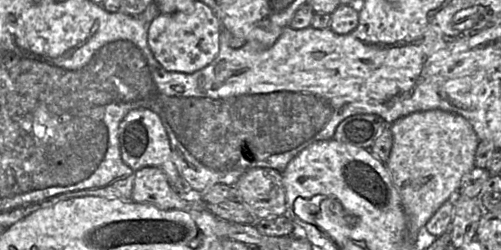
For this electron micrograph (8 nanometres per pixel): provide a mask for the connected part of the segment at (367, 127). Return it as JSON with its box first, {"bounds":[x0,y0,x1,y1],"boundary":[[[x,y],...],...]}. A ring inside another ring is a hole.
{"bounds":[333,114,389,149],"boundary":[[[356,114],[336,127],[333,139],[356,147],[370,149],[383,128],[389,124],[377,114]]]}

